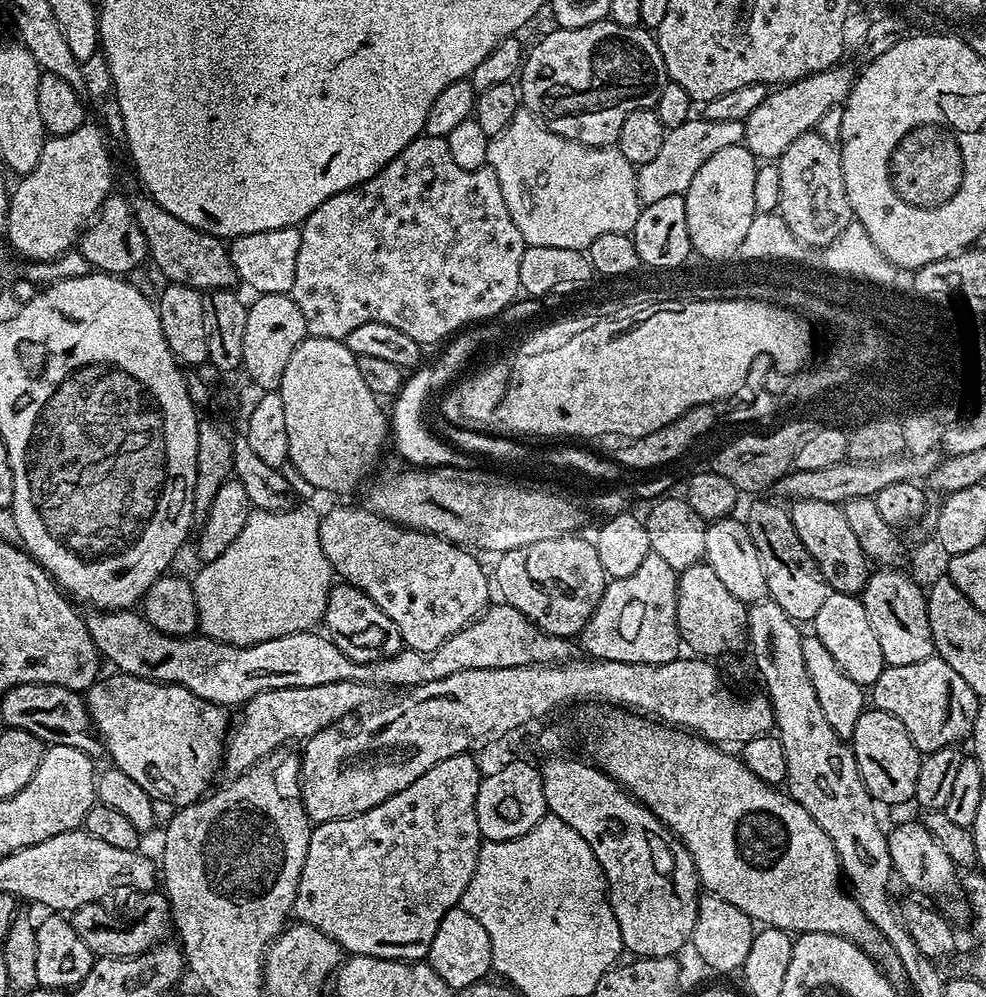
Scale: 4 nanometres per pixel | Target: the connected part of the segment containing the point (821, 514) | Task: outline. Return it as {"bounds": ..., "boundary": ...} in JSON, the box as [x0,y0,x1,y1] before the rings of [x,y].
{"bounds":[790,500,870,596],"boundary":[[[797,500],[790,511],[798,538],[802,538],[802,546],[810,550],[810,558],[818,562],[818,570],[822,570],[822,578],[826,578],[829,589],[851,596],[863,593],[870,575],[870,561],[862,546],[858,546],[858,537],[850,530],[850,522],[846,522],[843,507],[830,502]]]}

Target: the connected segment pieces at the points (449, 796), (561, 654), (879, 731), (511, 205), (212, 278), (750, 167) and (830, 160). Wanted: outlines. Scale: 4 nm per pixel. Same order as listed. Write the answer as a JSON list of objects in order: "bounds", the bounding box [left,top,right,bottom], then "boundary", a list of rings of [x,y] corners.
[{"bounds":[294,754,482,962],"boundary":[[[472,754],[446,758],[446,762],[438,762],[438,766],[430,766],[422,778],[410,782],[406,790],[386,798],[378,806],[366,810],[357,816],[347,816],[334,822],[317,824],[310,834],[309,850],[306,853],[305,865],[302,866],[301,878],[297,884],[297,896],[294,898],[294,916],[301,924],[309,924],[330,939],[338,942],[345,953],[353,956],[373,956],[387,960],[407,960],[420,962],[425,959],[430,950],[434,934],[438,931],[438,924],[442,916],[459,905],[466,886],[470,886],[470,878],[474,878],[474,866],[478,866],[478,854],[482,837],[478,830],[478,814],[474,814],[474,802],[478,802],[478,786],[482,779],[482,771],[476,765],[477,757]]]},{"bounds":[86,602,578,706],"boundary":[[[503,602],[485,608],[465,628],[458,630],[458,634],[446,638],[438,650],[419,652],[403,647],[398,654],[369,664],[346,658],[327,635],[320,633],[319,636],[316,630],[286,634],[282,638],[270,638],[270,642],[239,648],[203,634],[167,636],[154,630],[136,610],[92,610],[89,613],[86,619],[90,638],[94,638],[94,646],[101,657],[107,663],[109,660],[117,673],[159,684],[177,684],[190,690],[190,694],[198,694],[198,698],[221,706],[242,706],[266,690],[326,686],[326,682],[347,680],[375,684],[381,689],[394,686],[407,690],[417,684],[438,682],[438,678],[450,678],[450,674],[458,674],[458,670],[567,664],[578,656],[577,645],[569,637],[546,634],[534,626],[530,618],[514,610],[514,606]]]},{"bounds":[850,707,922,805],"boundary":[[[869,707],[858,718],[858,726],[854,726],[850,747],[858,762],[862,782],[873,800],[881,805],[904,804],[915,797],[922,753],[914,746],[910,734],[906,734],[906,726],[902,726],[894,714]]]},{"bounds":[487,110,642,250],"boundary":[[[527,110],[516,112],[510,126],[506,130],[502,130],[502,134],[489,139],[487,167],[498,178],[498,186],[502,186],[502,198],[506,198],[506,210],[510,210],[510,218],[514,218],[514,226],[518,226],[525,245],[558,246],[566,250],[586,250],[590,246],[590,242],[594,242],[594,238],[598,238],[601,234],[631,233],[634,222],[638,222],[638,214],[642,205],[638,194],[638,186],[636,185],[636,168],[620,153],[620,149],[615,146],[587,148],[584,144],[562,138],[545,128],[537,120],[533,112]]]},{"bounds":[131,194,237,290],"boundary":[[[140,194],[137,200],[131,201],[131,206],[146,238],[151,263],[156,263],[156,268],[165,276],[165,281],[201,290],[231,289],[232,283],[237,283],[234,262],[228,253],[229,245],[221,237],[198,230],[182,222],[182,218],[174,218],[174,214],[162,210],[162,206],[158,206],[147,195]]]},{"bounds":[683,144,758,262],"boundary":[[[743,144],[726,146],[726,150],[718,150],[718,154],[702,165],[702,170],[694,174],[694,182],[690,182],[683,198],[686,202],[686,226],[690,226],[690,242],[693,253],[698,257],[705,256],[712,262],[728,262],[739,253],[746,234],[750,231],[750,222],[756,217],[754,206],[754,174],[758,167],[758,158]]]},{"bounds":[778,130,853,250],"boundary":[[[813,130],[802,134],[802,138],[794,138],[794,142],[790,142],[790,146],[786,146],[786,150],[779,158],[780,173],[782,174],[782,198],[778,215],[786,222],[786,226],[790,226],[790,230],[794,234],[794,238],[800,241],[801,245],[817,250],[827,248],[830,242],[834,242],[834,238],[838,238],[838,234],[842,234],[842,230],[846,230],[848,224],[853,223],[852,207],[846,198],[846,182],[842,178],[842,158],[840,157],[840,149],[835,143],[832,144],[824,136],[819,136],[819,131]]]}]

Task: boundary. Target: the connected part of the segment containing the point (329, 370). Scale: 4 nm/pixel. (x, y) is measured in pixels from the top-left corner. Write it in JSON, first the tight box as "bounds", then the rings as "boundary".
{"bounds":[279,336,390,492],"boundary":[[[313,336],[305,338],[298,346],[298,350],[294,350],[294,355],[290,358],[290,363],[286,366],[286,374],[282,374],[282,382],[279,386],[280,397],[282,398],[282,406],[286,409],[286,438],[290,442],[290,450],[288,451],[288,459],[291,467],[296,467],[296,472],[309,484],[312,488],[317,488],[320,492],[352,492],[360,483],[365,483],[364,475],[371,470],[376,464],[376,459],[380,456],[380,451],[384,448],[384,443],[388,444],[390,440],[390,420],[380,409],[381,401],[370,390],[370,386],[366,386],[365,380],[362,378],[362,370],[358,370],[358,362],[356,355],[345,346],[342,340],[327,340],[326,338],[318,338]]]}

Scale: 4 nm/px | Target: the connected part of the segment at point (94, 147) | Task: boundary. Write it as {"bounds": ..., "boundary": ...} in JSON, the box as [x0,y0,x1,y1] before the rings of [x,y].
{"bounds":[7,122,114,262],"boundary":[[[86,122],[70,134],[45,139],[38,166],[15,182],[8,197],[7,247],[28,262],[63,256],[114,192],[112,156],[103,130]]]}

